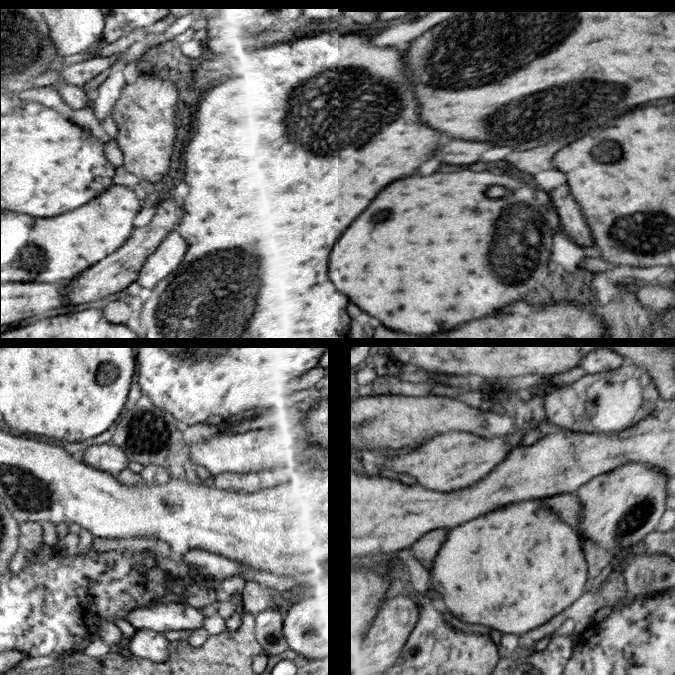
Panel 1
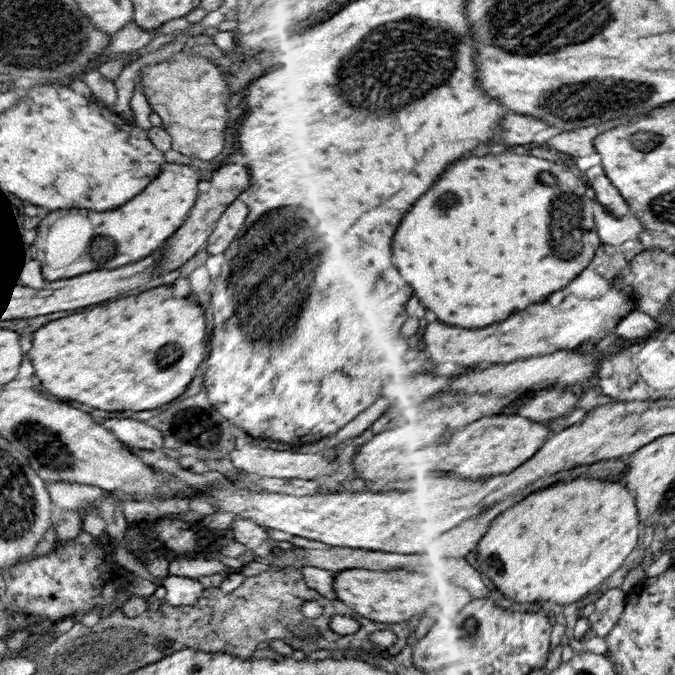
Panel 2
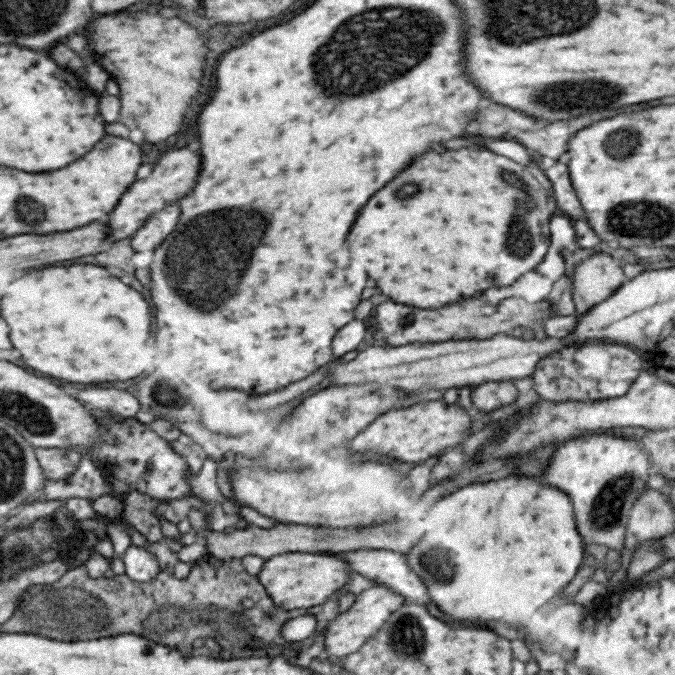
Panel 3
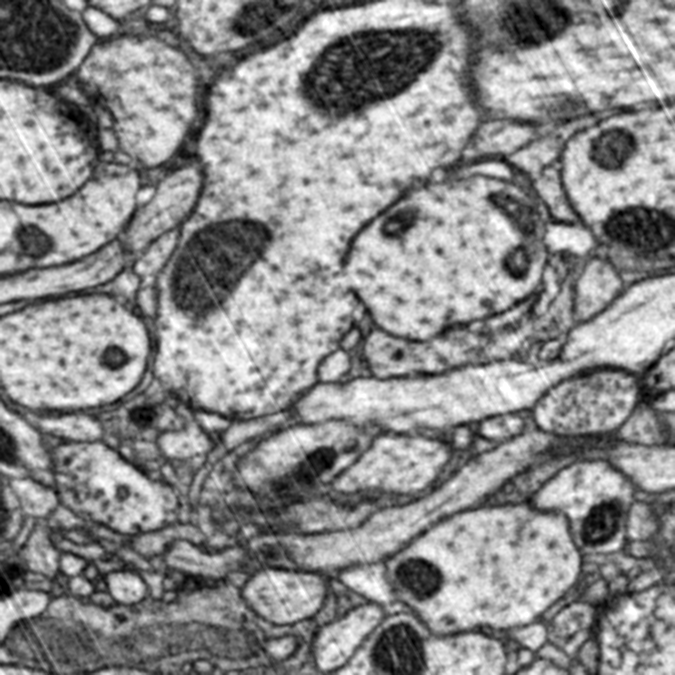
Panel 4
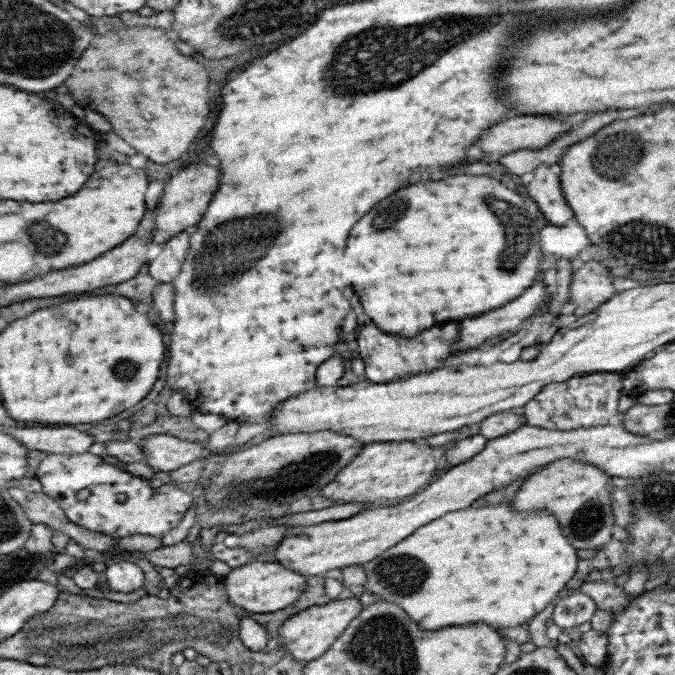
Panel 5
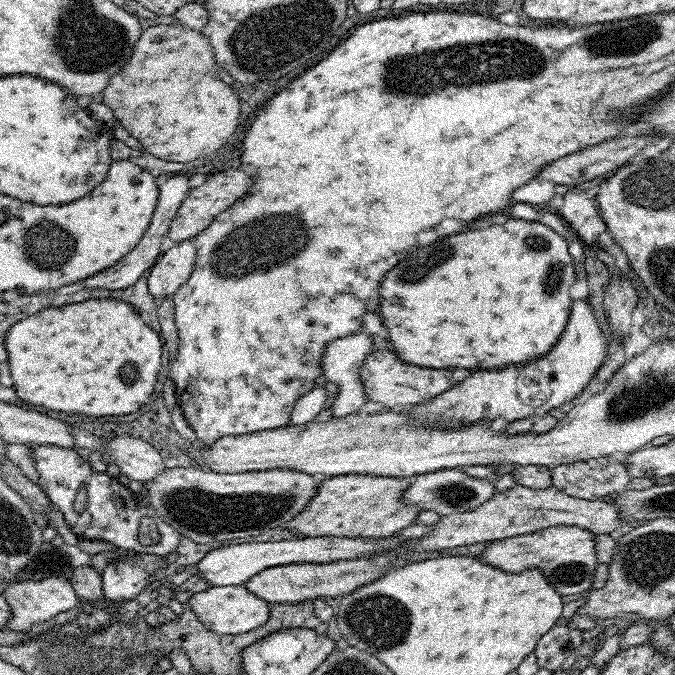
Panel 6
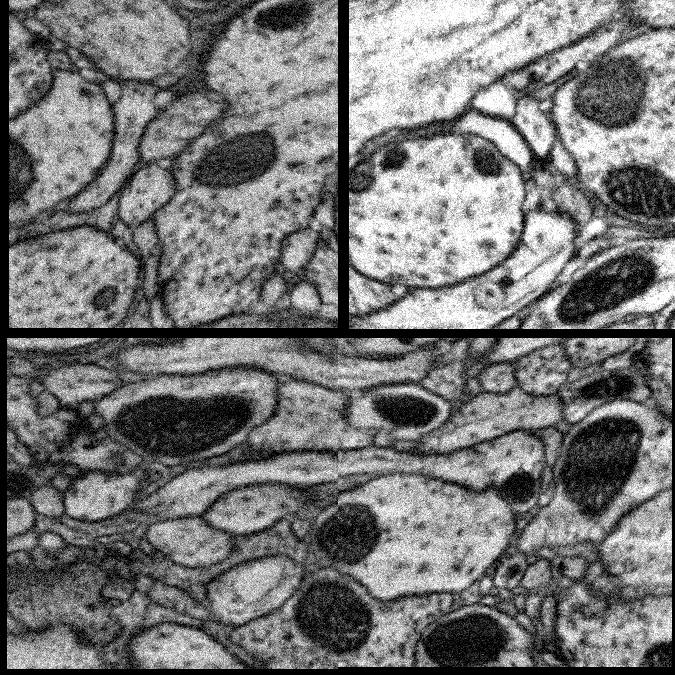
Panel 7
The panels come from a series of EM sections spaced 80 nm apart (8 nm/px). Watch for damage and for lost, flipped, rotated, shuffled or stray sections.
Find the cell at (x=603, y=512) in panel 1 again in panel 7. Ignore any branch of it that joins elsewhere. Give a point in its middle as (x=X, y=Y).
(x=514, y=461)

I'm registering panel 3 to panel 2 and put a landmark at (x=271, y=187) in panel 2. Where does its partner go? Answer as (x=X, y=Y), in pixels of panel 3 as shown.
(x=210, y=187)

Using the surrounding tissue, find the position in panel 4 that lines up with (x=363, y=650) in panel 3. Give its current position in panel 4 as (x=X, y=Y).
(x=360, y=662)

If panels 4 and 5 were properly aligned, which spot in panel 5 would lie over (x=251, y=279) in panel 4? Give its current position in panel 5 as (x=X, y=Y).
(x=257, y=280)

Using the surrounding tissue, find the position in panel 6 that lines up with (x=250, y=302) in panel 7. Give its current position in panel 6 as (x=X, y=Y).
(x=274, y=421)

